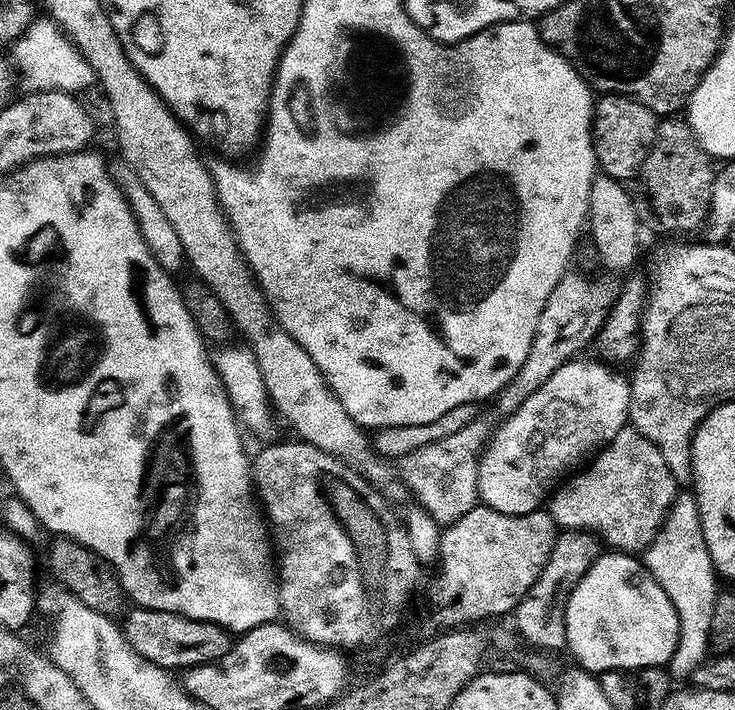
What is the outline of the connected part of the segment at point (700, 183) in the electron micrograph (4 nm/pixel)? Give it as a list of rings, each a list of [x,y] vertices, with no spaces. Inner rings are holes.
[[[664,118],[657,123],[656,140],[640,167],[638,181],[644,187],[652,216],[668,232],[692,232],[703,227],[711,204],[716,170],[713,159],[698,142],[687,119]]]

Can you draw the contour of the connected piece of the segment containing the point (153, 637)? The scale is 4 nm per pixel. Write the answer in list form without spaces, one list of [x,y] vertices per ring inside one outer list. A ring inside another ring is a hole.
[[[136,606],[131,610],[133,612],[122,620],[122,631],[126,642],[142,659],[162,669],[187,670],[196,667],[197,664],[213,664],[232,649],[234,640],[227,628],[219,628],[218,625],[205,620],[191,620],[173,612],[153,608]]]

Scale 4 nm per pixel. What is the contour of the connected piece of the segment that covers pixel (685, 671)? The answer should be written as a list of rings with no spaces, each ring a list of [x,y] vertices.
[[[677,495],[660,532],[644,549],[642,563],[648,569],[648,573],[656,579],[658,586],[666,590],[670,602],[674,602],[674,610],[680,623],[680,644],[666,667],[673,681],[687,681],[695,668],[705,663],[709,655],[710,610],[714,610],[718,591],[718,577],[710,562],[710,550],[706,550],[706,538],[702,538],[695,496]]]

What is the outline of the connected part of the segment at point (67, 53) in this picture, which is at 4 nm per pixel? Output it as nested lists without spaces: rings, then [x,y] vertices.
[[[51,18],[35,19],[29,25],[24,33],[21,34],[10,45],[10,64],[13,69],[18,73],[18,80],[25,84],[25,89],[35,90],[37,92],[70,92],[73,94],[79,93],[79,88],[84,88],[94,80],[94,73],[90,62],[86,62],[86,58],[76,48],[75,42],[69,40],[67,34],[61,30],[59,24]]]

